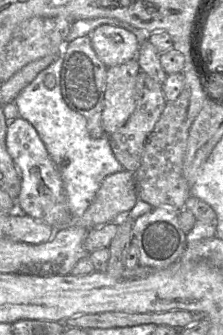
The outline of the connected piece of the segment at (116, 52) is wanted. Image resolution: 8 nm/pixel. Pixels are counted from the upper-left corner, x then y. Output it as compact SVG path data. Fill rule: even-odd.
M102 24L90 35L92 46L99 59L107 66L123 64L136 58L140 42L125 28Z

